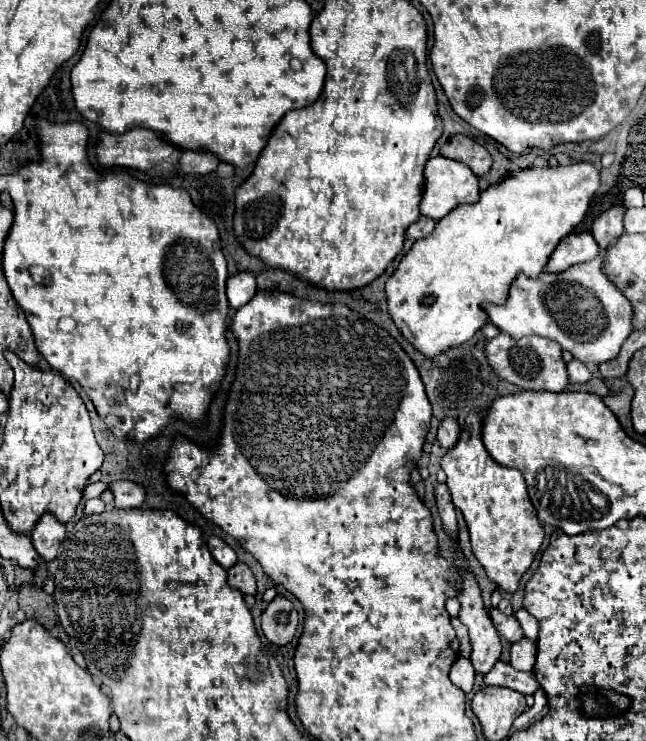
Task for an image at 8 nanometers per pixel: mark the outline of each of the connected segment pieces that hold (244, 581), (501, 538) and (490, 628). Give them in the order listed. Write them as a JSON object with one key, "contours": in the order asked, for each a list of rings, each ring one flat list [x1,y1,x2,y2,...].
{"contours":[[[236,563,234,567,228,569,228,585,234,589,240,589,242,593,256,595,256,579,250,567,244,563]],[[470,413,466,417,458,443,442,457,440,465,448,475,446,485,452,493,452,503,466,519,476,559,500,589,514,593,520,577,528,571,542,545,544,527,528,499,522,473,496,463,486,451,482,443,482,419,480,413]],[[464,571,464,583,462,583,462,595,458,597,462,603,460,621,468,627,470,643,472,643,472,655,470,661,478,675,486,675,494,663,500,659,500,637,496,627,490,621,488,609,482,603,478,583,472,575]]]}

